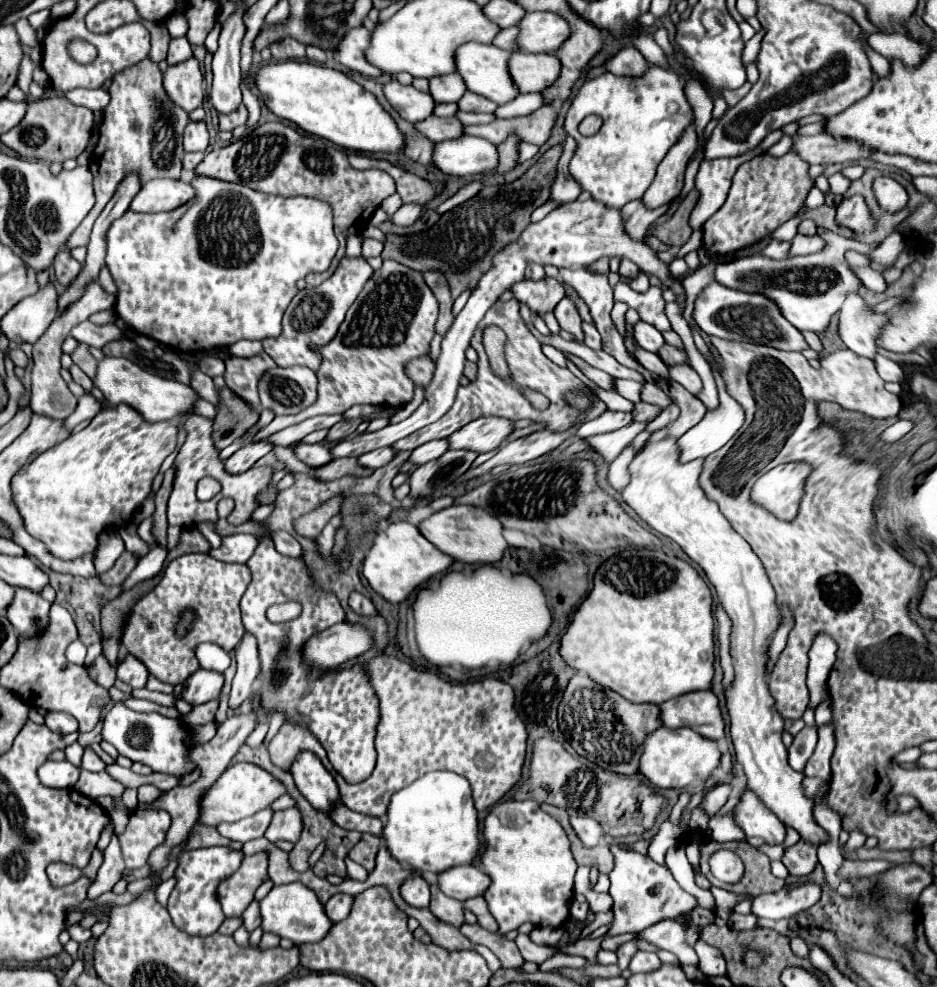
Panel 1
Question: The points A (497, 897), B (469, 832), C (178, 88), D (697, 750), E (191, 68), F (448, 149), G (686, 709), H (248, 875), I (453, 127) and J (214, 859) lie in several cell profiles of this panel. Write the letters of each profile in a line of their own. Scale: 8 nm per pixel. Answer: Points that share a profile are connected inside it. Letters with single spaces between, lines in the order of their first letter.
A
B
C E
D
F
G
H
I
J

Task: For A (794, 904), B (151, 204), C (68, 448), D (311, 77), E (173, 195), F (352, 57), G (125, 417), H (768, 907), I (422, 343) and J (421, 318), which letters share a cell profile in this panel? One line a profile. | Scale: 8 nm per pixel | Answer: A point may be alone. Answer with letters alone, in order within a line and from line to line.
A H
B E
C G
D
F
I J

